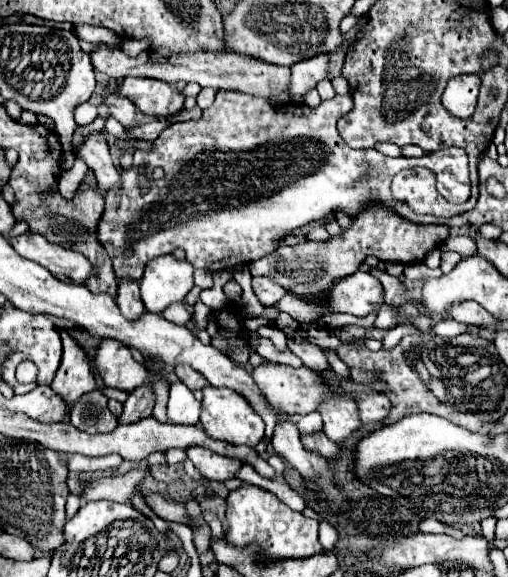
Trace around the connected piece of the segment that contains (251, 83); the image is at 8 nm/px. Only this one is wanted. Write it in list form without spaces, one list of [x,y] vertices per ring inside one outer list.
[[[97,45],[97,49],[89,55],[95,71],[109,75],[111,79],[123,77],[151,77],[175,85],[177,81],[199,83],[201,87],[215,87],[215,89],[231,89],[241,91],[257,97],[273,97],[287,91],[289,85],[289,67],[271,65],[257,61],[247,55],[239,55],[233,51],[223,53],[179,53],[175,57],[159,57],[159,53],[143,51],[137,57],[129,57],[119,45]]]

